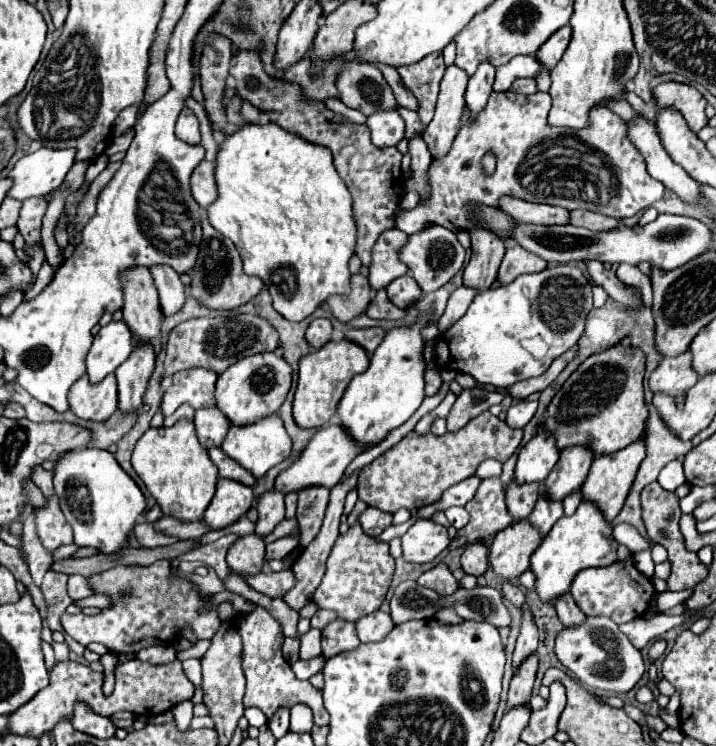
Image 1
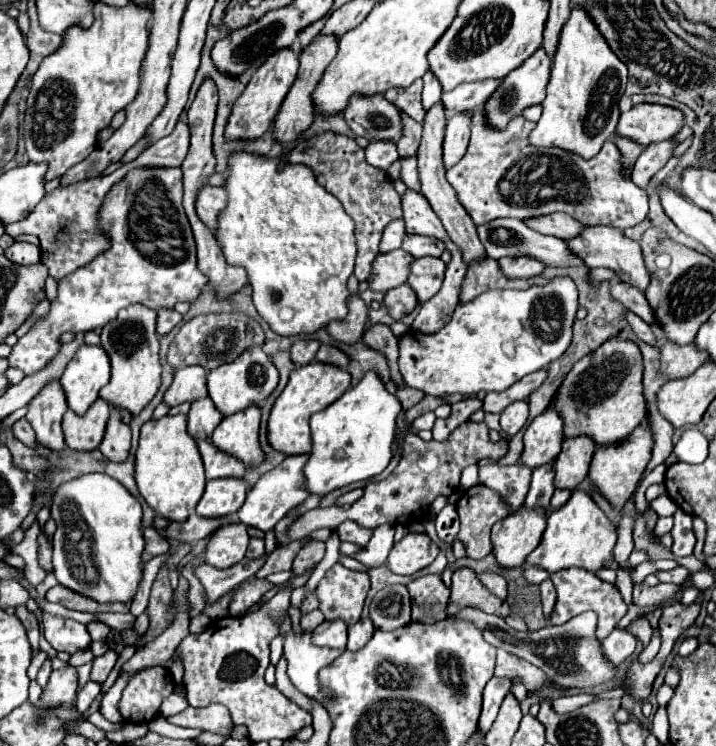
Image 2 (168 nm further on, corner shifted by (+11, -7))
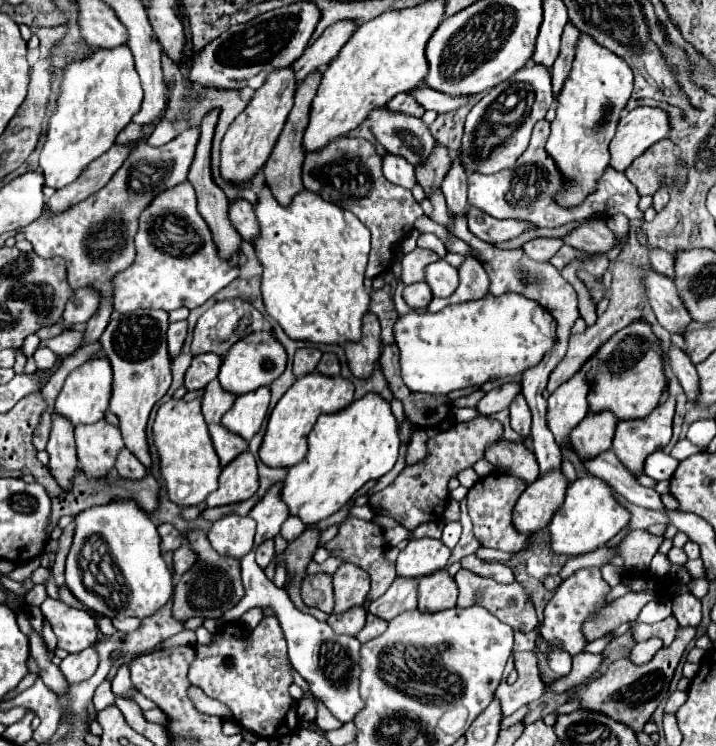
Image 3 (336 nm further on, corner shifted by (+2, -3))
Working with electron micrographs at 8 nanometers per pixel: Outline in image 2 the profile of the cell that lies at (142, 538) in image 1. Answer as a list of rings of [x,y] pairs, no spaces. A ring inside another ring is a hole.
[[[144,528],[144,540],[146,540],[146,548],[144,548],[144,554],[142,554],[142,560],[148,562],[152,560],[154,556],[160,556],[160,554],[166,554],[170,544],[164,536],[160,536],[160,532],[156,528]]]

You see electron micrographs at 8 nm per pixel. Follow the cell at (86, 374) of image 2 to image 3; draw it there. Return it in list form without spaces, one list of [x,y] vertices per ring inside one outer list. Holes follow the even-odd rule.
[[[91,358],[85,364],[81,364],[79,368],[75,368],[63,388],[61,394],[55,402],[55,410],[59,414],[63,414],[65,418],[69,418],[75,426],[77,424],[93,424],[97,420],[101,420],[107,412],[109,406],[109,398],[111,398],[111,382],[113,382],[113,368],[109,366],[107,358]]]

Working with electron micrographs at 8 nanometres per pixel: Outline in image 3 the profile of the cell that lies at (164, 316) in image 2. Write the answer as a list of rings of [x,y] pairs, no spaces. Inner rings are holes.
[[[179,320],[179,322],[171,322],[169,324],[167,342],[169,342],[169,354],[171,354],[171,358],[175,358],[181,352],[185,336],[187,336],[187,320]]]

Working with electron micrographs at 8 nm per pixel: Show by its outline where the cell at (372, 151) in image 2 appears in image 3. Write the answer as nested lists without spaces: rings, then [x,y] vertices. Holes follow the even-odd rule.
[[[385,154],[383,156],[383,174],[389,182],[399,184],[403,188],[413,188],[415,184],[415,170],[413,166],[409,166],[409,162],[405,162],[405,158],[397,158],[395,154]]]

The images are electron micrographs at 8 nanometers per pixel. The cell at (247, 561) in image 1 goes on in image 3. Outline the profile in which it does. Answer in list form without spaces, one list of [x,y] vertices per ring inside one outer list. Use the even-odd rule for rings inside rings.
[[[231,514],[213,522],[207,538],[219,554],[241,560],[245,554],[253,550],[255,522],[249,516]]]

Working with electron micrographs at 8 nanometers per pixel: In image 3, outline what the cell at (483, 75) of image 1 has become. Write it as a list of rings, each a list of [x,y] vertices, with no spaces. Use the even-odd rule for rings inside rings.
[[[459,156],[453,158],[451,168],[445,174],[441,188],[443,188],[449,210],[457,216],[465,214],[465,206],[467,206],[467,170],[461,166]]]

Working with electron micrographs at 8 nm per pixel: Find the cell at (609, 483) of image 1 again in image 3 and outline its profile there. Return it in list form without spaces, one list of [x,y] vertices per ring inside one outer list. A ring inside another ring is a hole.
[[[667,398],[667,402],[657,406],[657,410],[649,414],[649,418],[617,424],[611,450],[617,454],[619,462],[631,474],[635,476],[643,474],[647,456],[669,444],[673,414],[675,414],[675,400]]]

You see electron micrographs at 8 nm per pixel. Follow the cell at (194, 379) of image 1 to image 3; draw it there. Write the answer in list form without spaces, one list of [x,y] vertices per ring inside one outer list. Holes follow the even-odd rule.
[[[217,354],[195,356],[189,370],[185,372],[185,388],[189,392],[205,388],[213,378],[217,378],[219,366],[221,366],[221,358]]]

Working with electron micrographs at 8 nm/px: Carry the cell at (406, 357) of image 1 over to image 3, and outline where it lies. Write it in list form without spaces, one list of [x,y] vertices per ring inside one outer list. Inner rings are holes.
[[[367,392],[337,414],[321,414],[309,434],[307,458],[289,468],[283,482],[283,502],[305,524],[335,514],[365,482],[385,476],[399,458],[399,426],[391,404],[377,392]]]

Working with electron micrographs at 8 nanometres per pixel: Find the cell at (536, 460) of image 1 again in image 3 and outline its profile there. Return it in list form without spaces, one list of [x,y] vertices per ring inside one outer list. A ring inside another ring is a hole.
[[[575,374],[549,396],[547,426],[559,446],[565,446],[569,442],[573,428],[587,416],[587,392],[589,384],[585,376]]]

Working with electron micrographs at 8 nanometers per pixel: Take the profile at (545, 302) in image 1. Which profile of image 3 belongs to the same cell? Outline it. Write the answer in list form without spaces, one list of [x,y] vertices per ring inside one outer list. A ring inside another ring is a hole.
[[[487,294],[477,302],[461,302],[453,306],[445,306],[445,310],[437,314],[417,314],[409,312],[407,316],[397,318],[395,322],[395,342],[401,352],[401,376],[403,382],[417,392],[429,394],[449,394],[453,390],[481,386],[489,380],[521,376],[529,366],[537,366],[545,352],[555,346],[557,322],[553,322],[553,314],[537,302],[525,298],[523,294],[503,294],[493,296]]]

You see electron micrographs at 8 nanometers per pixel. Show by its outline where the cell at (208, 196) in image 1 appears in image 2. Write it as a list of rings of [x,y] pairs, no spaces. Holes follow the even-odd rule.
[[[204,186],[198,194],[198,200],[196,200],[196,212],[200,216],[200,220],[216,230],[218,228],[218,214],[226,208],[228,204],[228,194],[224,188],[214,188],[214,186]]]

